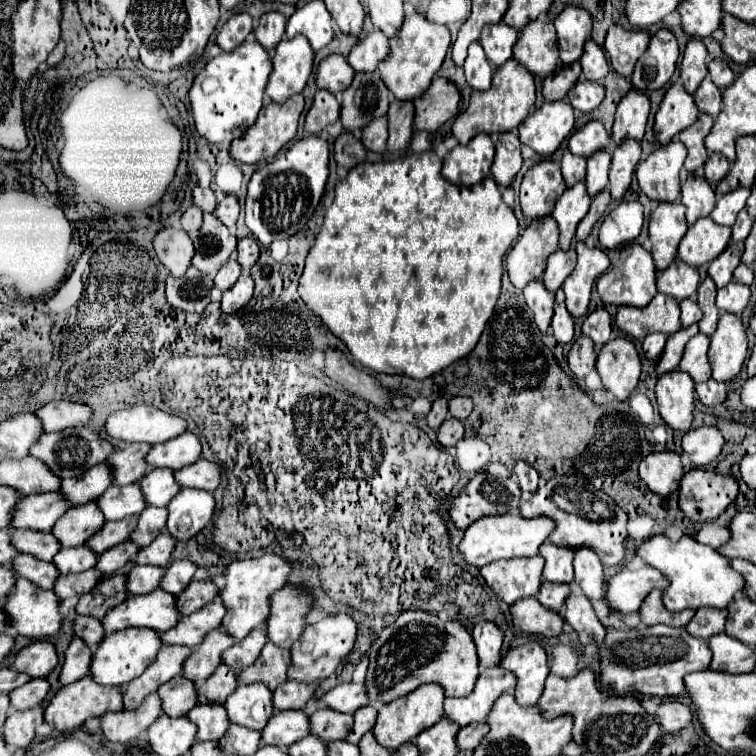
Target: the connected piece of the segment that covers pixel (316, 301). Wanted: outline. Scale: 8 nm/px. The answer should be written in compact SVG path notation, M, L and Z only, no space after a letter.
M434 151L412 153L402 159L386 161L386 163L368 163L366 161L366 163L356 165L354 169L350 169L348 177L344 181L340 181L340 185L336 185L334 203L328 207L322 231L316 237L316 243L306 257L306 267L304 267L304 273L300 277L300 287L298 287L300 297L316 315L320 315L322 323L338 339L342 339L346 343L352 359L356 363L362 363L366 369L370 369L374 373L406 375L406 377L422 381L426 377L440 373L454 361L466 357L480 341L486 321L494 313L494 305L500 295L502 259L518 237L518 219L514 217L512 209L502 201L500 189L492 177L488 177L472 187L460 187L460 185L448 183L442 177L440 169L442 169L442 159L438 159Z

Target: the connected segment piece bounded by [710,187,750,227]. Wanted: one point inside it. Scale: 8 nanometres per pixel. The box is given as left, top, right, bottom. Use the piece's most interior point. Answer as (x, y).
(727, 207)

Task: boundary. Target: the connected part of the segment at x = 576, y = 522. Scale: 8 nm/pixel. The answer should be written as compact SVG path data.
M562 475L562 477L552 477L546 483L542 483L532 495L532 499L520 503L520 515L526 519L532 517L550 517L556 527L552 535L548 537L550 543L554 545L564 545L564 547L590 547L602 561L602 565L618 565L624 555L626 555L626 521L628 515L616 505L612 497L608 497L604 491L592 487L592 485L582 485L574 475Z

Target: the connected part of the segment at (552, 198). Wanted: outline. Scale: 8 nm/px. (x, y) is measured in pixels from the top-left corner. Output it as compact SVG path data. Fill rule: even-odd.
M542 161L534 165L522 181L520 205L526 219L540 219L552 213L556 199L566 191L566 183L560 173L560 165L554 161Z

